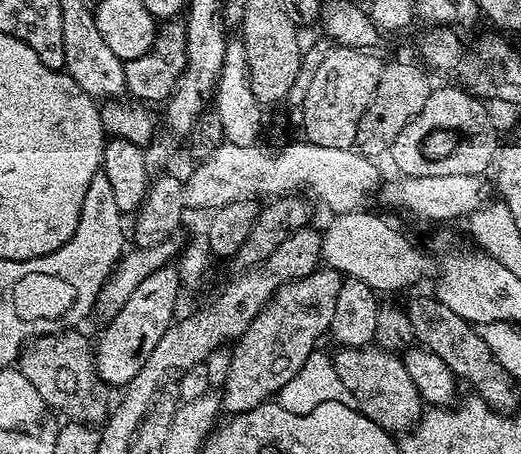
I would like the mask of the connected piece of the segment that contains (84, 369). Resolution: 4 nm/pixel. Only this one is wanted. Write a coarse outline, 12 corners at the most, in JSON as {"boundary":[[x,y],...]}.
{"boundary":[[44,336],[17,368],[64,419],[108,417],[92,343]]}

